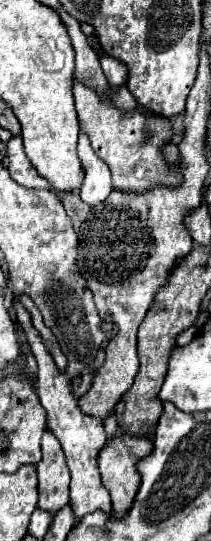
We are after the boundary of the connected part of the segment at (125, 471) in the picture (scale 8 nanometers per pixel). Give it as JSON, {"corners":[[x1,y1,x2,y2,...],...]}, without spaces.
{"corners":[[118,434,114,438,108,440,108,444,104,446,104,450,98,456,98,466,100,466,100,474,102,474,102,484,104,488,110,492,112,498,112,506,116,516,122,520,126,516,126,512,130,510,130,504,134,502,134,496,140,488,140,476,136,470,138,460,142,460,146,454,152,452,152,442,148,438,142,436,128,436,128,434]]}

